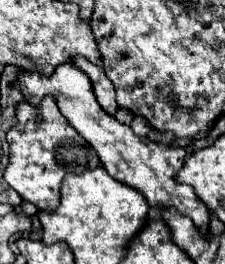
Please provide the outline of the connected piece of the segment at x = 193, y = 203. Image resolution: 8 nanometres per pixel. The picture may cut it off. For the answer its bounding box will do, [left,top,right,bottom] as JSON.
[18,64,208,232]

